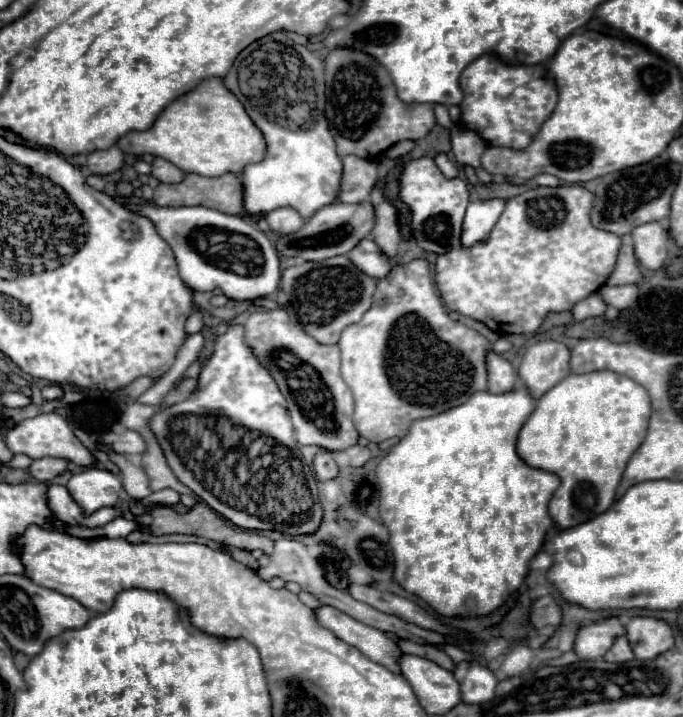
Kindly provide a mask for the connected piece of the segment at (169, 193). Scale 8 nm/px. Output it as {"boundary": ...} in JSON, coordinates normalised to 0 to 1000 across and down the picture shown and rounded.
{"boundary":[[[274,241],[265,255],[233,255],[224,272],[224,283],[236,289],[268,289],[268,286],[297,286],[324,297],[353,300],[356,297],[356,258],[350,244],[329,241],[324,247],[297,247]]]}

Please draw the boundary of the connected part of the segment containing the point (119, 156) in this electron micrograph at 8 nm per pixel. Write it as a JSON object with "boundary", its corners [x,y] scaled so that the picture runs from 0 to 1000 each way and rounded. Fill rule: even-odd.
{"boundary":[[[171,202],[151,208],[151,211],[136,211],[127,216],[127,233],[139,244],[160,244],[174,238],[180,230],[180,213]]]}

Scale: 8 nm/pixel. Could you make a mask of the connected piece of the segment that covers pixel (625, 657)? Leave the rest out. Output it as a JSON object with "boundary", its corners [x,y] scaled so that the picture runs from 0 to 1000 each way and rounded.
{"boundary":[[[903,888],[898,902],[892,905],[892,911],[886,911],[886,922],[892,922],[892,925],[915,925],[924,919],[927,919],[927,908],[921,902],[918,888]]]}

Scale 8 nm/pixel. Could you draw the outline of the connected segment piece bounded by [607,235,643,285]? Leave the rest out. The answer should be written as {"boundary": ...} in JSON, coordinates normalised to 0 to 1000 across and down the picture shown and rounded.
{"boundary":[[[915,328],[909,336],[909,353],[903,361],[903,370],[889,392],[889,397],[936,397],[941,392],[941,381],[936,375],[936,364],[927,353],[927,333],[924,328]]]}

